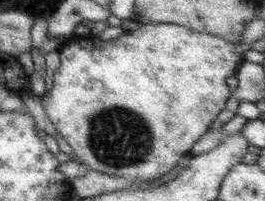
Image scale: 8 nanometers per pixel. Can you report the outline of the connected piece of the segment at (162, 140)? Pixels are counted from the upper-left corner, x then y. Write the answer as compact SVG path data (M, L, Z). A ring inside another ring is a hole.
M171 23L135 24L121 36L109 40L100 39L93 34L70 36L61 44L60 51L61 64L59 70L55 72L54 87L42 96L42 104L47 118L51 120L60 136L73 148L77 158L81 159L91 170L111 176L129 176L129 178L137 178L141 182L153 182L161 179L171 173L179 161L190 154L195 142L211 128L211 123L216 119L216 115L226 108L227 99L233 92L229 88L228 78L232 74L236 74L239 65L244 61L238 44L212 34L195 32L189 27Z

